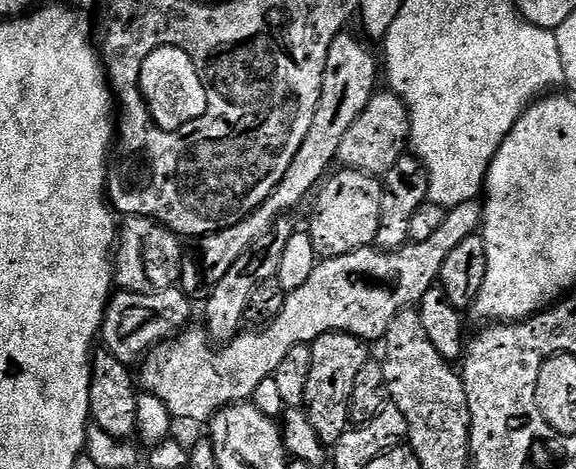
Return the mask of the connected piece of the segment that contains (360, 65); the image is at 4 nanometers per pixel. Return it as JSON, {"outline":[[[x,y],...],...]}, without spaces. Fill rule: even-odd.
{"outline":[[[350,32],[336,36],[332,48],[328,50],[322,99],[316,108],[312,128],[308,128],[308,136],[304,136],[304,144],[300,144],[300,152],[296,152],[288,172],[284,172],[284,180],[274,189],[272,196],[268,196],[268,200],[264,200],[264,204],[257,206],[247,218],[240,220],[240,224],[215,234],[205,234],[191,245],[194,246],[191,250],[189,247],[183,253],[180,286],[187,295],[205,299],[216,288],[216,284],[224,280],[232,264],[236,264],[236,260],[240,260],[240,256],[244,256],[244,252],[248,252],[248,248],[252,248],[252,244],[256,244],[264,232],[273,228],[278,218],[289,215],[289,210],[296,209],[310,193],[310,197],[315,193],[316,187],[327,177],[331,169],[329,166],[335,165],[344,132],[352,128],[354,121],[364,113],[370,99],[374,97],[378,74],[380,78],[379,63],[378,66],[374,63],[369,48],[360,39],[353,38]]]}

